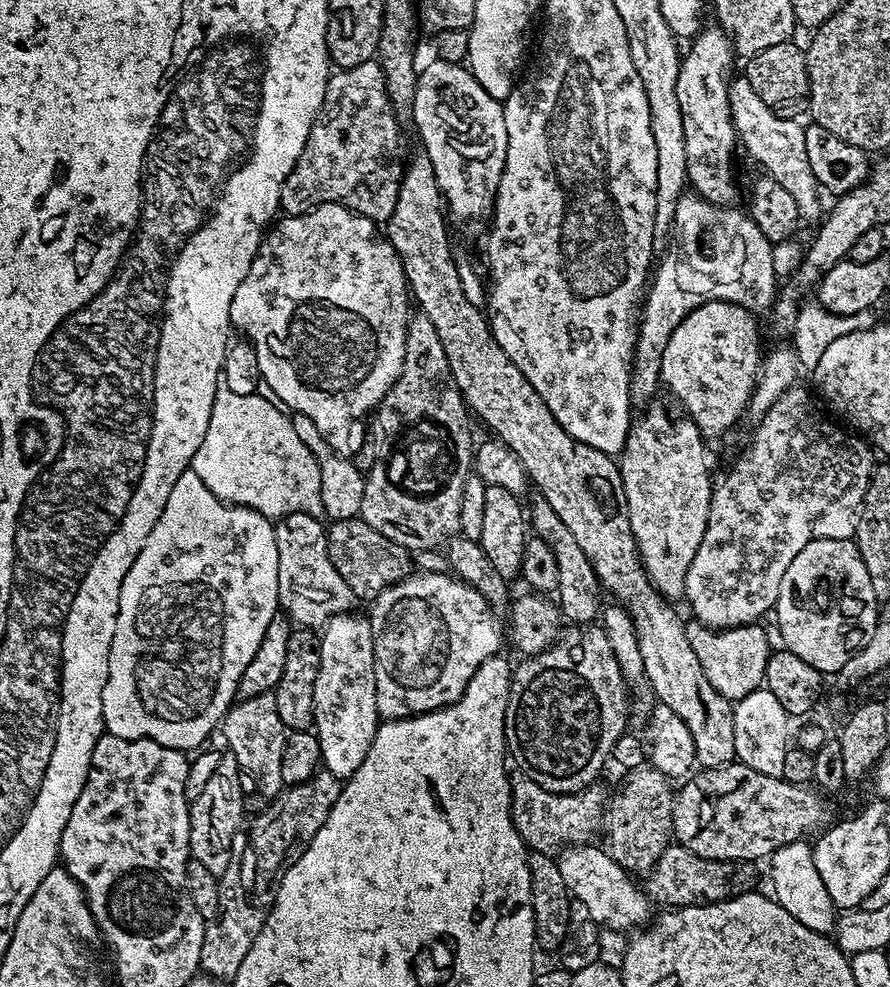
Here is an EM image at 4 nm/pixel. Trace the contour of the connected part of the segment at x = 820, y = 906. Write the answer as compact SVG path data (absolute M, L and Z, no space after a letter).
M805 839L788 843L775 851L768 860L773 899L779 902L786 914L794 914L802 926L815 932L831 933L836 927L838 909L826 891L818 868L814 865L812 844Z

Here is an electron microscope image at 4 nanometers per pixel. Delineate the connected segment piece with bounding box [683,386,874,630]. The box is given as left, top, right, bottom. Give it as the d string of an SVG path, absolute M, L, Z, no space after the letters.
M800 387L785 390L768 413L759 417L760 425L753 430L748 449L737 458L728 477L712 489L706 534L702 534L702 546L698 546L698 554L694 554L694 562L686 572L683 594L692 607L691 615L707 628L721 630L757 623L759 616L775 609L782 574L790 570L790 562L806 545L815 540L855 537L856 511L874 467L873 449L867 440L845 430L835 419L827 420L816 409L813 393Z

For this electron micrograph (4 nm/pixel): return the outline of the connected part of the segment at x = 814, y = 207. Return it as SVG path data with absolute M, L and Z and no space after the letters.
M729 84L728 97L732 107L732 123L736 125L743 147L745 144L749 154L764 167L763 171L793 195L803 219L814 217L820 210L820 188L810 170L810 161L806 159L805 125L799 124L796 118L777 116L754 92L748 92L748 88L734 88Z

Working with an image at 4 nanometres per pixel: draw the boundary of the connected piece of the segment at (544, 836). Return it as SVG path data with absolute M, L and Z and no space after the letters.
M519 770L511 773L512 781L512 821L533 853L546 857L559 853L569 846L588 846L593 843L596 831L601 831L606 820L606 792L599 783L591 784L582 792L561 794L547 792L526 774Z

